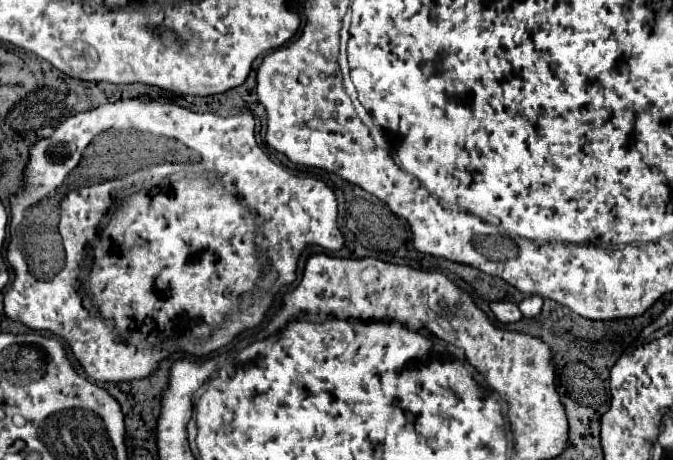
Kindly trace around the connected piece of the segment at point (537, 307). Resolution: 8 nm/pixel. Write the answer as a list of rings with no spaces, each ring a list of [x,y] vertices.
[[[531,295],[531,297],[525,297],[521,303],[519,303],[519,309],[525,317],[537,317],[541,313],[541,307],[543,307],[543,297],[541,295]]]

